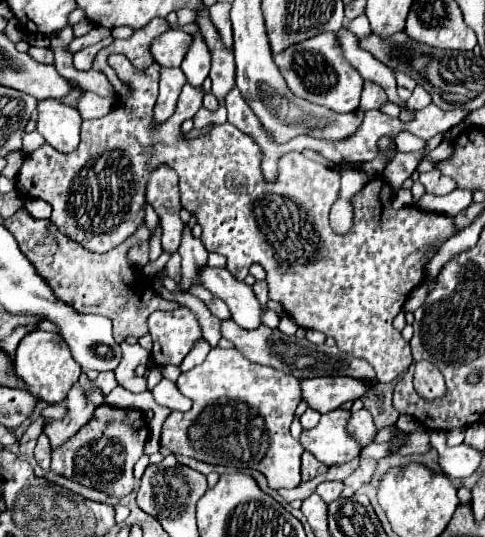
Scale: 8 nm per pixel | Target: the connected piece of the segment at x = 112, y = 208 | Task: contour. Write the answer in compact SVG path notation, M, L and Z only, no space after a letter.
M117 53L109 55L107 63L115 69L119 79L133 89L133 95L129 99L121 99L121 103L109 115L93 121L83 121L81 143L73 153L59 153L45 143L37 151L27 155L17 177L19 193L51 203L51 221L59 231L91 251L107 253L129 235L133 235L137 225L143 221L145 185L149 179L149 171L161 163L167 163L179 175L183 207L195 213L197 223L203 227L201 239L207 251L225 255L229 273L235 279L243 281L247 277L249 265L261 263L267 273L269 299L281 303L285 313L293 317L299 327L317 329L327 337L333 337L343 353L367 359L381 383L389 383L403 371L407 371L407 367L413 363L411 347L401 337L401 333L395 331L393 319L407 301L413 287L419 287L425 281L425 269L429 261L437 255L441 245L457 233L455 219L451 215L423 211L413 205L393 209L391 187L383 179L375 177L355 195L355 227L347 235L337 235L329 227L329 209L337 199L339 171L309 161L301 153L287 153L283 155L283 159L279 159L279 179L275 183L267 183L261 171L263 151L259 151L255 139L251 139L231 123L213 127L213 131L205 137L183 137L179 127L201 109L201 101L205 95L203 91L185 85L173 117L163 125L155 125L153 107L157 100L161 67L153 63L149 69L137 71L125 55Z

